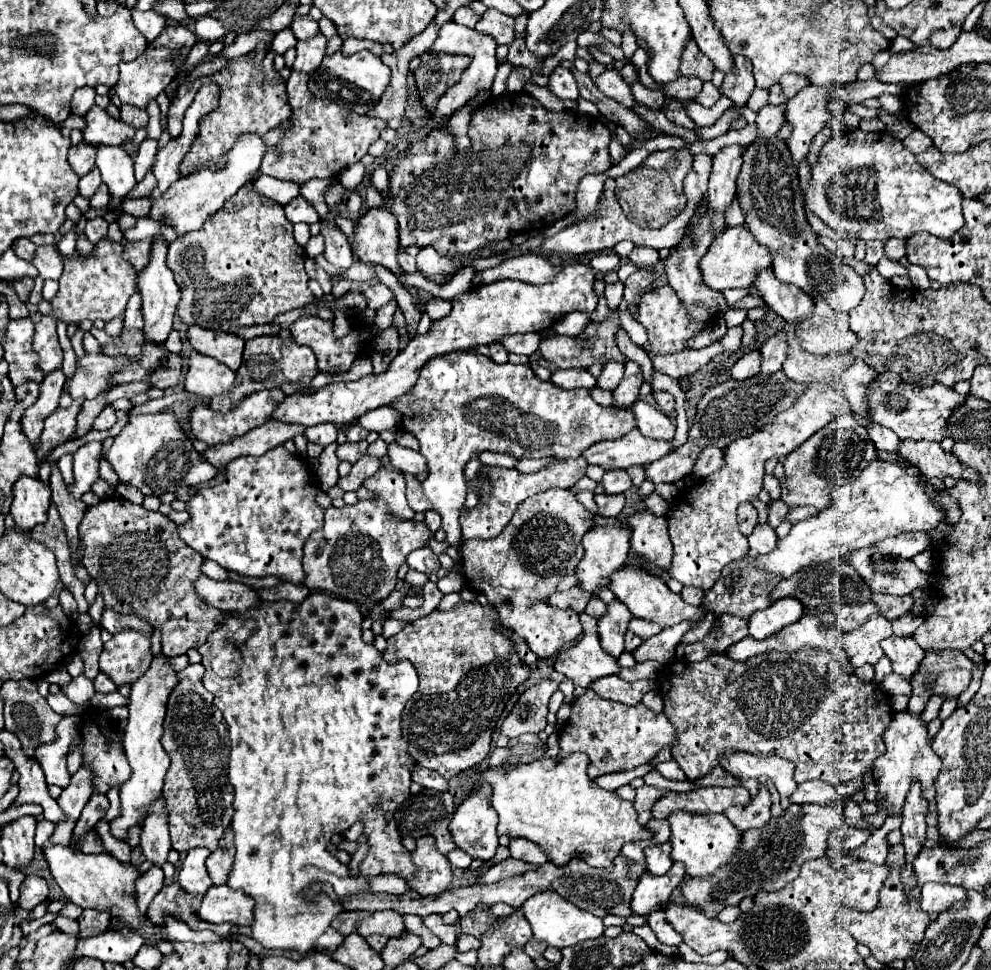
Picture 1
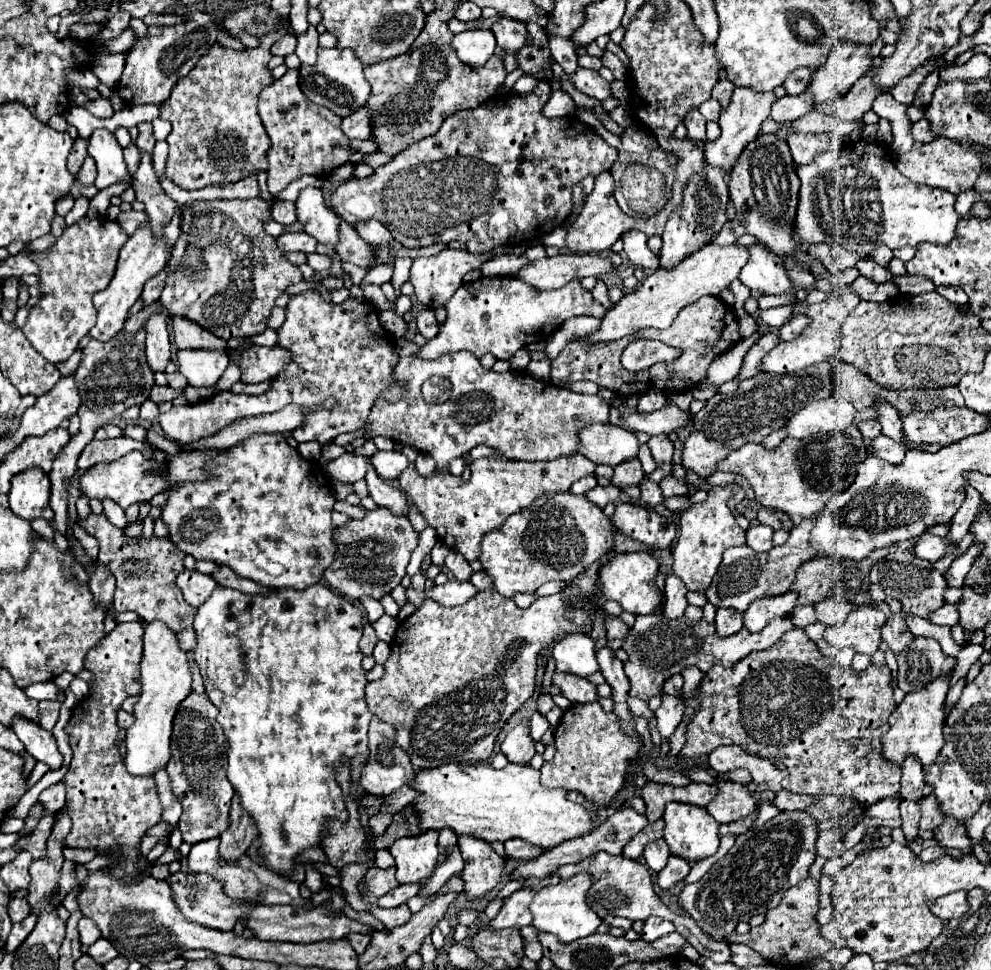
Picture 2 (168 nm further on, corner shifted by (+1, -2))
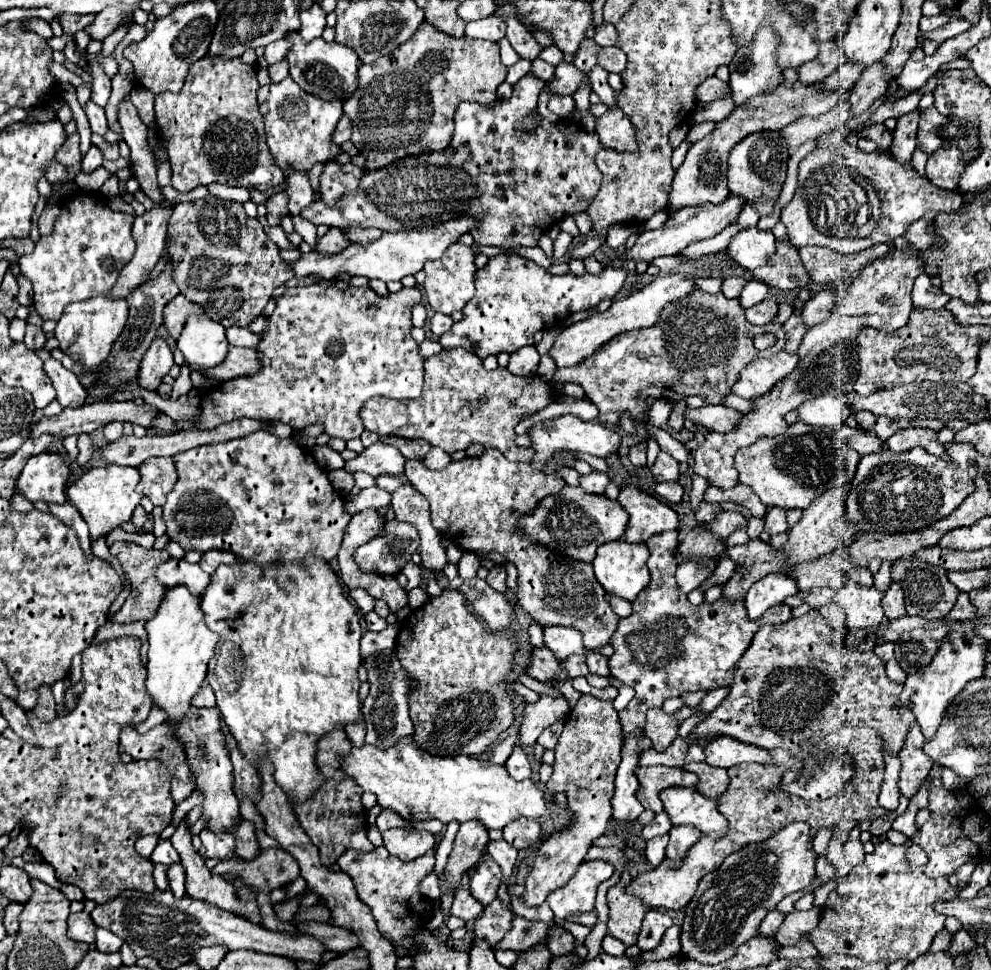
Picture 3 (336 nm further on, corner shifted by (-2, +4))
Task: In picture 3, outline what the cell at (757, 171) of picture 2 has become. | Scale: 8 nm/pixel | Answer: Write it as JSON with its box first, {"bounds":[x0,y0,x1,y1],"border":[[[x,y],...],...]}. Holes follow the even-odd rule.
{"bounds":[729,132,789,216],"border":[[[755,132],[743,138],[729,156],[729,190],[735,196],[741,196],[751,204],[761,216],[769,216],[779,202],[785,178],[787,178],[789,146],[781,132]]]}

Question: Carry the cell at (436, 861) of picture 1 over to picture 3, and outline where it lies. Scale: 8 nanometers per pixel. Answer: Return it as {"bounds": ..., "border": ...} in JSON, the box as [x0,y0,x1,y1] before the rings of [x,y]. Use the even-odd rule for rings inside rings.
{"bounds":[383,828,437,862],"border":[[[403,828],[385,830],[383,840],[385,840],[385,848],[389,850],[389,854],[405,862],[427,854],[437,844],[435,836],[427,830],[403,830]]]}

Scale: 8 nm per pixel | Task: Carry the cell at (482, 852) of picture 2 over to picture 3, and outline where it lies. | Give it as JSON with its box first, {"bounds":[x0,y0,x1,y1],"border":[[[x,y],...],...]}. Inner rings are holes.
{"bounds":[469,850,503,906],"border":[[[483,850],[477,866],[473,868],[473,874],[469,876],[471,896],[479,900],[483,906],[487,906],[489,902],[495,900],[497,888],[501,886],[501,878],[503,874],[499,864],[493,860],[493,856],[487,850]]]}

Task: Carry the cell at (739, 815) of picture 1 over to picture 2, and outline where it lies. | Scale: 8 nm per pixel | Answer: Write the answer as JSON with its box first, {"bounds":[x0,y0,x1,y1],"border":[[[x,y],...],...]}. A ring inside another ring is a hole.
{"bounds":[706,780,756,824],"border":[[[716,780],[714,786],[718,788],[718,794],[706,806],[706,810],[716,822],[720,822],[720,824],[734,822],[734,820],[746,818],[750,812],[754,812],[756,800],[750,796],[746,786],[734,784],[730,780]]]}

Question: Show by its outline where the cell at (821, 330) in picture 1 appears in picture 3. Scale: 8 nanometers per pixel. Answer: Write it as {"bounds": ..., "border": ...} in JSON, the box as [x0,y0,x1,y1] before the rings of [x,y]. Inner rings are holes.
{"bounds":[733,350,799,400],"border":[[[781,350],[781,356],[771,358],[757,358],[753,360],[739,376],[739,380],[733,386],[733,394],[749,400],[759,394],[767,394],[775,382],[779,382],[783,376],[787,376],[799,362],[799,354],[789,354],[787,350]]]}

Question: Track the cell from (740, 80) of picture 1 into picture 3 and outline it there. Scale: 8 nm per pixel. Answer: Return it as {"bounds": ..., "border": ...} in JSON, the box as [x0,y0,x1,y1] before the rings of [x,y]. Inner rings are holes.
{"bounds":[697,76,731,102],"border":[[[711,76],[697,86],[697,100],[699,102],[713,102],[713,100],[719,100],[719,98],[727,96],[729,92],[731,90],[729,90],[727,82],[719,80],[717,76]]]}

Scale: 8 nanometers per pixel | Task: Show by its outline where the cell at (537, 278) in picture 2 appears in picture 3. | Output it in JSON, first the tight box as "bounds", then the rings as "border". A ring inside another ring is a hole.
{"bounds":[605,196,745,266],"border":[[[729,196],[723,204],[715,206],[715,204],[701,204],[701,206],[689,206],[689,208],[683,208],[679,214],[671,216],[669,220],[660,229],[644,231],[639,235],[634,246],[631,250],[625,250],[617,260],[607,260],[605,266],[613,266],[615,262],[633,262],[646,261],[651,262],[653,259],[661,256],[676,255],[687,248],[691,242],[699,242],[699,240],[705,240],[705,238],[711,238],[715,234],[719,234],[725,226],[729,226],[731,222],[737,220],[739,212],[741,212],[741,206],[745,204],[745,200],[741,196]]]}

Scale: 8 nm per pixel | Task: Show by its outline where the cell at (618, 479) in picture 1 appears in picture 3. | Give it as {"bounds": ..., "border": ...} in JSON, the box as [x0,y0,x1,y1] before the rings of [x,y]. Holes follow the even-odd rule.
{"bounds":[627,442,647,466],"border":[[[641,442],[641,444],[637,444],[637,446],[633,446],[633,448],[629,450],[627,458],[629,458],[635,466],[645,466],[645,450],[647,450],[647,444]]]}

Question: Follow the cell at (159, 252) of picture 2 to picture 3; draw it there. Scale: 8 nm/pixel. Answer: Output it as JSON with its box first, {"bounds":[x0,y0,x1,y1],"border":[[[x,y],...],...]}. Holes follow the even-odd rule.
{"bounds":[55,290,129,388],"border":[[[107,290],[105,294],[99,294],[97,298],[89,298],[89,300],[69,304],[65,308],[65,314],[57,322],[55,338],[59,340],[61,350],[71,354],[73,358],[83,360],[85,366],[87,366],[85,376],[81,376],[81,382],[83,382],[85,388],[89,388],[91,382],[93,382],[91,368],[99,366],[107,358],[111,344],[121,334],[121,330],[127,322],[127,308],[129,308],[127,298],[113,298],[113,290]]]}

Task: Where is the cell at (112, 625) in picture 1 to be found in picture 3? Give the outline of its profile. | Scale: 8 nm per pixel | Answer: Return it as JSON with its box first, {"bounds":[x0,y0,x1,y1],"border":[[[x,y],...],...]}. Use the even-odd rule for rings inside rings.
{"bounds":[49,502,93,558],"border":[[[69,502],[65,504],[49,504],[51,508],[51,514],[57,516],[61,522],[65,522],[65,526],[69,526],[71,530],[77,532],[77,538],[81,542],[81,550],[87,554],[87,558],[93,556],[93,550],[91,550],[91,538],[89,538],[89,530],[85,526],[85,520],[81,518],[81,514],[77,514],[77,508]]]}

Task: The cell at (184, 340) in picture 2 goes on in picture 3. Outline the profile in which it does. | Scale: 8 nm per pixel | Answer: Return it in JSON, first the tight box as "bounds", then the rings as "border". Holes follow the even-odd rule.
{"bounds":[165,294,203,338],"border":[[[183,294],[175,296],[167,306],[165,306],[165,328],[167,332],[171,334],[171,338],[179,338],[181,336],[181,330],[187,322],[187,318],[195,314],[195,316],[201,316],[203,310],[201,306],[197,306],[195,302],[187,300]]]}

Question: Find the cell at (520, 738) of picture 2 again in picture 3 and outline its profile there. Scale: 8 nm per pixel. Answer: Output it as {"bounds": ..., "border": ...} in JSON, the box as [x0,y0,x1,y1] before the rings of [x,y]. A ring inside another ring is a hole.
{"bounds":[505,746,531,780],"border":[[[519,746],[513,748],[513,754],[509,756],[509,760],[505,762],[507,772],[515,778],[515,780],[523,780],[531,776],[531,760],[527,756],[525,750],[521,750]]]}

